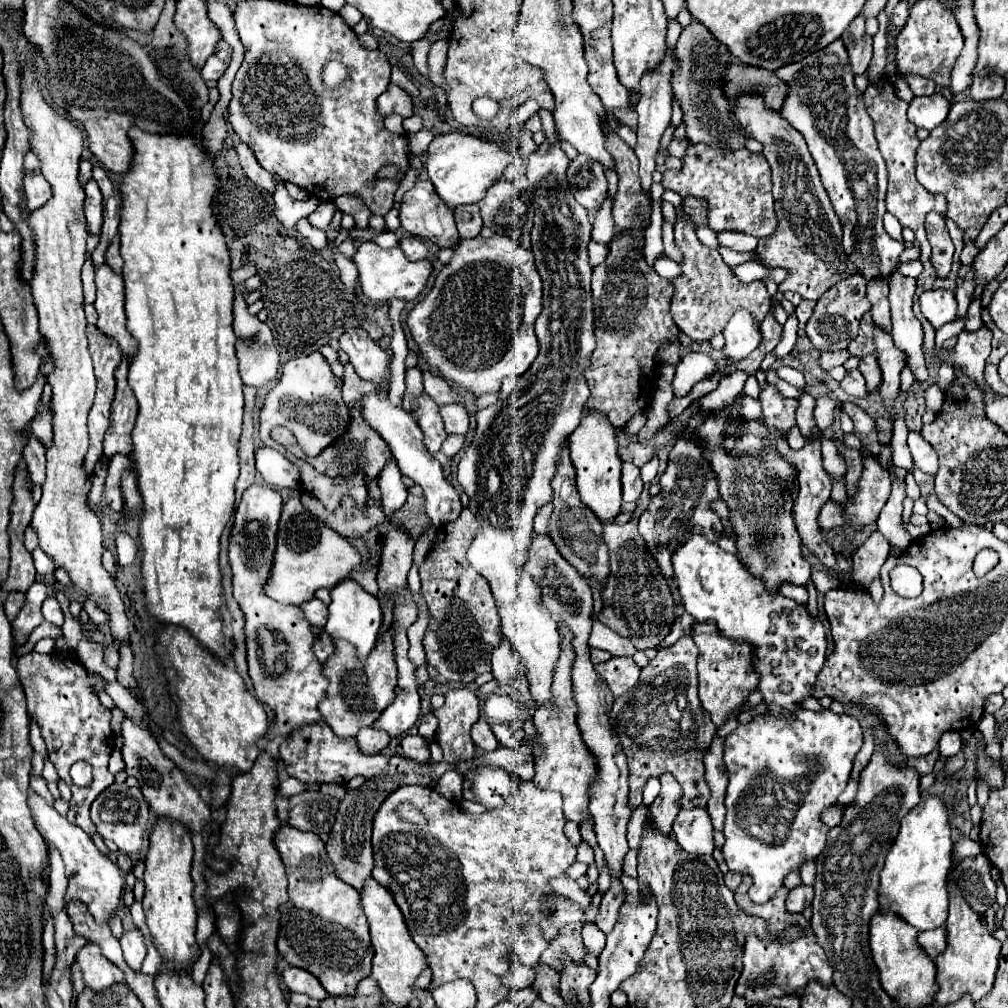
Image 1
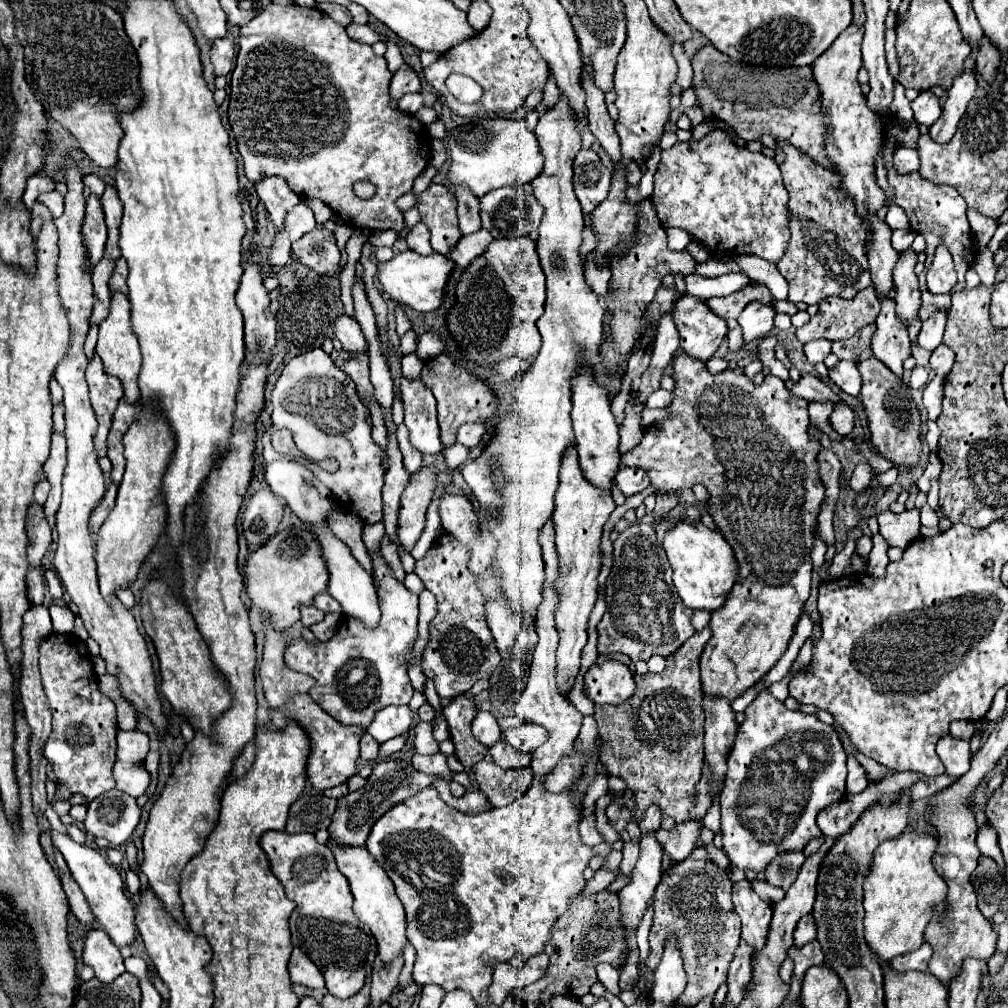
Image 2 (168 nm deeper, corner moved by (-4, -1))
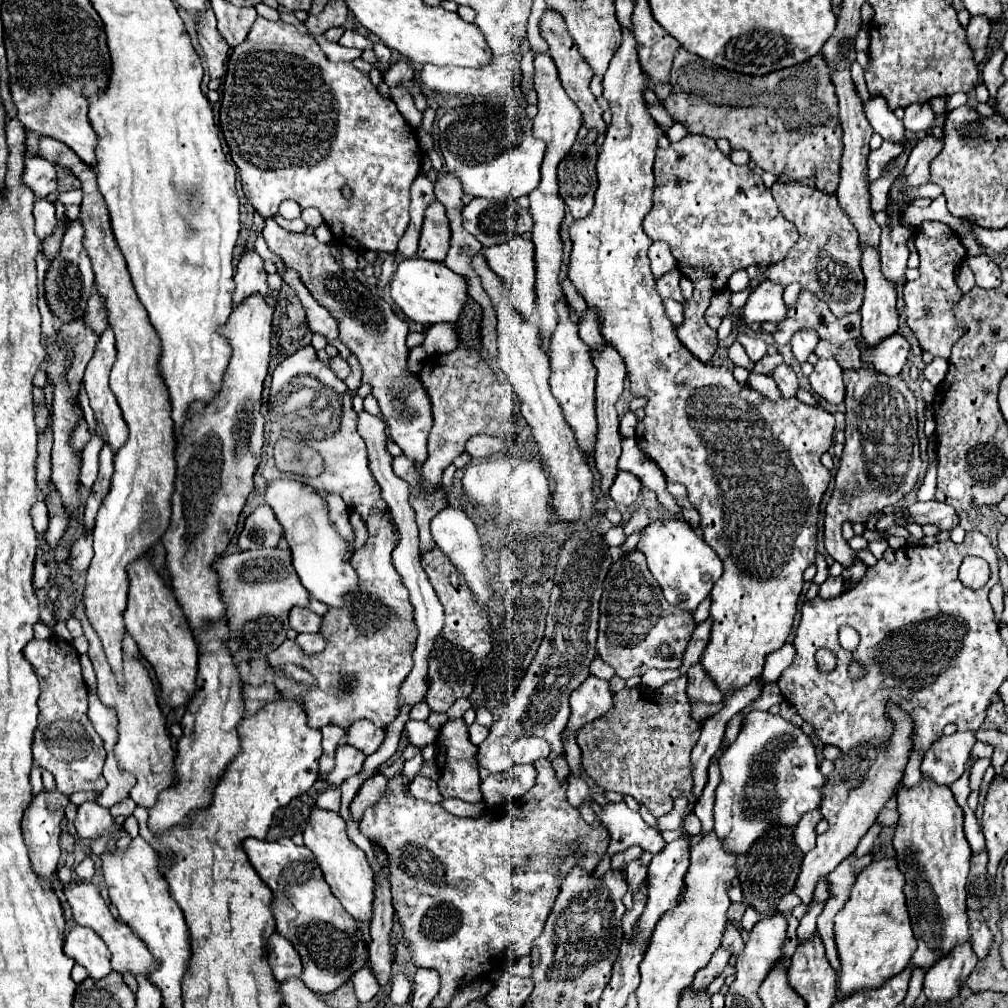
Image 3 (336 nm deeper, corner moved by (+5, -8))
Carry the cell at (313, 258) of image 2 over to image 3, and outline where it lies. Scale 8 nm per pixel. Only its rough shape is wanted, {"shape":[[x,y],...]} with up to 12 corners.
{"shape":[[315,235],[263,237],[337,319],[391,439],[427,459],[433,415],[407,323]]}

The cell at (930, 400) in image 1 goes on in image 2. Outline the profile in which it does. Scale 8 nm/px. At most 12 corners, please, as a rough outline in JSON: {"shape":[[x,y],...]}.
{"shape":[[942,378],[924,388],[924,406],[930,420],[942,412]]}

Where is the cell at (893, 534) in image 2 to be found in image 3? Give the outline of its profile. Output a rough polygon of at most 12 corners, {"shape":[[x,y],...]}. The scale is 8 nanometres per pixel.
{"shape":[[939,501],[916,502],[909,519],[951,531],[959,525],[953,507]]}

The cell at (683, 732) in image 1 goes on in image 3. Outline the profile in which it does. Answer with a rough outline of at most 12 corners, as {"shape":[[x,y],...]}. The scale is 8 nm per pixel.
{"shape":[[695,627],[681,677],[623,689],[577,731],[587,775],[653,817],[691,791],[699,723],[687,669],[709,643]]}

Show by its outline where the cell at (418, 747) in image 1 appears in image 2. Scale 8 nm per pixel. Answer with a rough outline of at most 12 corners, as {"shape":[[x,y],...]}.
{"shape":[[414,754],[412,766],[446,782],[452,772],[444,754]]}

